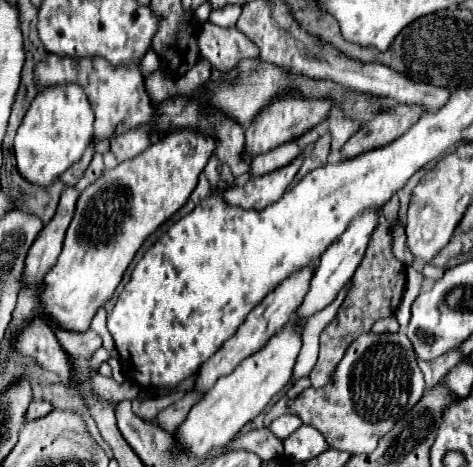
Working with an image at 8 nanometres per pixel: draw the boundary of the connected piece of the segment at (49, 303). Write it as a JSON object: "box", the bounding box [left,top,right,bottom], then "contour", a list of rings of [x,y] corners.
{"box":[40,130,216,332],"contour":[[[182,130],[180,134],[166,134],[152,142],[152,146],[148,146],[136,158],[120,162],[112,170],[104,170],[96,182],[82,190],[76,202],[74,218],[64,238],[62,254],[56,266],[44,276],[44,290],[40,292],[40,314],[62,330],[86,332],[96,312],[112,298],[124,270],[130,266],[142,242],[184,206],[190,192],[196,188],[198,176],[204,170],[214,148],[216,142],[212,142],[208,134],[188,134],[188,130]]]}

